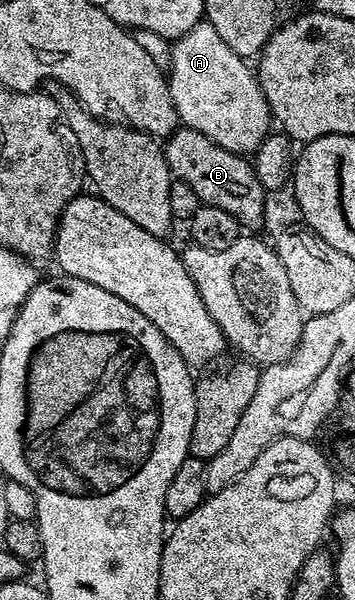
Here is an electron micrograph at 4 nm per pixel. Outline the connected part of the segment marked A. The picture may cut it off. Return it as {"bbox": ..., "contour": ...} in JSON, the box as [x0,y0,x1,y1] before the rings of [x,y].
{"bbox":[168,19,272,155],"contour":[[[204,19],[173,42],[168,80],[178,120],[185,128],[208,135],[212,143],[233,153],[253,155],[270,136],[272,118],[255,70],[246,65],[249,65],[247,58],[236,55],[220,39],[216,27]]]}

